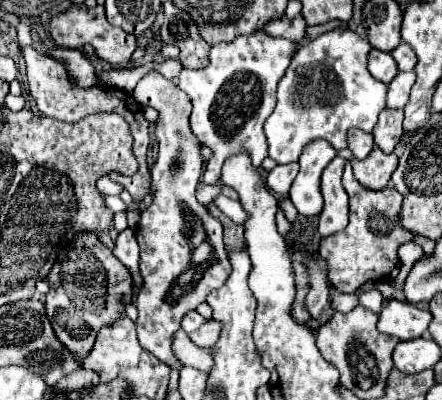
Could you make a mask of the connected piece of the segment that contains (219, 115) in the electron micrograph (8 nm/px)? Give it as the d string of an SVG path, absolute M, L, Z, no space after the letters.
M263 30L237 36L231 44L219 44L211 48L209 66L203 70L181 70L179 88L189 94L193 112L191 112L191 130L199 142L207 142L213 150L213 158L205 164L203 182L219 186L221 192L229 198L239 198L235 190L221 184L221 168L231 154L247 154L255 168L261 166L267 156L267 140L263 134L263 124L275 108L275 90L277 82L283 78L295 50L295 42L283 38L271 38Z

